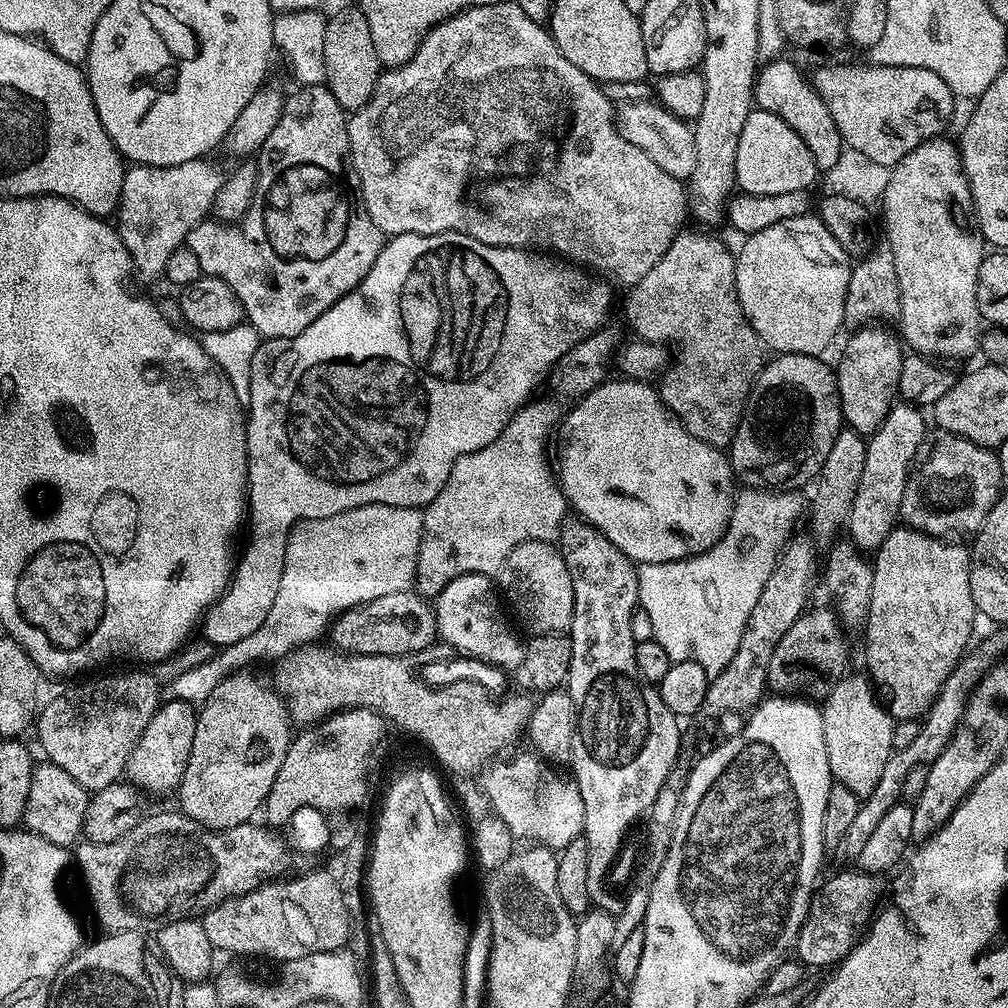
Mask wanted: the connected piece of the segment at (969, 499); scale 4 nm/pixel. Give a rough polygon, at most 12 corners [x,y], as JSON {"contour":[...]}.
{"contour":[[941,431],[900,515],[927,536],[971,537],[1002,495],[993,449]]}

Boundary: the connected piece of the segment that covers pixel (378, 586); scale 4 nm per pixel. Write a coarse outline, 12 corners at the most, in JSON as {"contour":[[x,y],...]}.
{"contour":[[367,504],[295,524],[250,638],[161,687],[199,706],[255,660],[407,593],[421,509]]}

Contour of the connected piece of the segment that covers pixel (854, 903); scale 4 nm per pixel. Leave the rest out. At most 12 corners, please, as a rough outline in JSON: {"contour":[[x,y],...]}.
{"contour":[[853,870],[813,891],[796,935],[808,970],[844,960],[880,898],[881,877]]}

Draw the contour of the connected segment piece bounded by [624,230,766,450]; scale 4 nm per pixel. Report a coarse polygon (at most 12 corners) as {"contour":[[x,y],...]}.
{"contour":[[681,230],[629,291],[639,339],[680,340],[660,399],[731,445],[766,349],[736,257]]}

